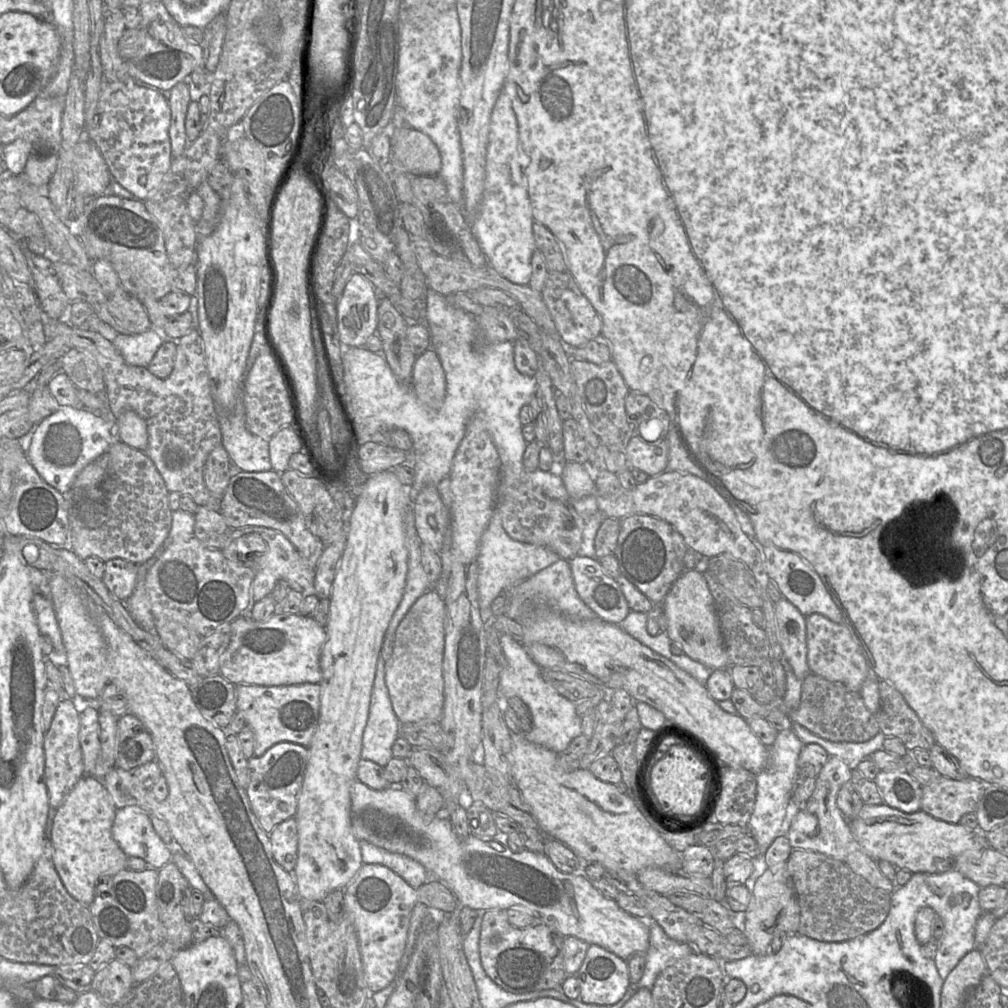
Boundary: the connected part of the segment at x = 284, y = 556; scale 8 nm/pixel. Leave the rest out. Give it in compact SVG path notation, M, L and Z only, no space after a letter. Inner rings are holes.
M259 526L233 528L229 533L228 545L221 552L228 560L251 569L251 605L270 595L280 579L286 580L291 589L303 593L303 596L315 595L315 568L310 567L287 537L277 530Z

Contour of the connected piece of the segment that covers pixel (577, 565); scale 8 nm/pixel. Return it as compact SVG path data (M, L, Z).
M577 555L569 560L579 598L602 620L619 624L630 612L615 579L603 570L599 559Z

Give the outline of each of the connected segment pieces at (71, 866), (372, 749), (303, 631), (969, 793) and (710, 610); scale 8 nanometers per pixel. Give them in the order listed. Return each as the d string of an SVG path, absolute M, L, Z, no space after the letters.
M84 775L76 783L56 814L52 826L53 862L67 892L77 901L89 906L95 886L105 877L127 869L127 855L112 836L117 808L102 780Z
M379 655L368 719L362 736L361 758L382 767L387 765L393 757L392 745L400 736L399 725L385 683L385 661Z
M278 610L266 621L255 621L249 615L241 615L231 623L231 638L220 663L220 675L234 685L254 684L263 686L320 683L322 672L320 654L326 640L326 630L314 617L285 614Z
M939 775L922 786L921 810L936 819L960 823L963 815L976 813L984 790L984 783L975 778L954 780Z
M695 569L684 570L661 604L667 620L666 634L671 641L682 647L684 654L712 670L727 669L731 666L724 649L714 600L703 573Z

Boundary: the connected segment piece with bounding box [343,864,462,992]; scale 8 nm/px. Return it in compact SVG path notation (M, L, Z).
M363 864L343 890L343 899L357 932L363 977L370 992L384 989L399 977L411 912L416 903L443 912L450 919L458 919L462 907L453 891L431 874L419 888L413 888L381 864Z

